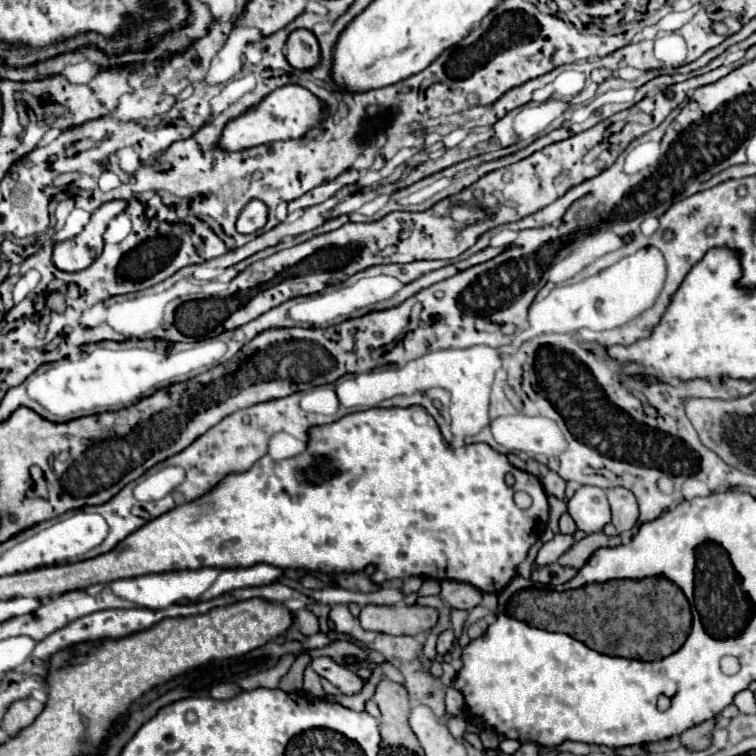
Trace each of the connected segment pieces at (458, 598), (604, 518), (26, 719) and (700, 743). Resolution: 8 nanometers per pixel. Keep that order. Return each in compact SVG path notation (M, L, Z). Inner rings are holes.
M442 580L442 600L450 606L450 608L460 608L460 610L472 610L474 606L480 604L482 594L472 588L470 584L460 584L460 582L452 582L452 580Z
M582 486L568 500L568 514L574 518L578 530L586 534L600 532L610 522L610 506L606 492L598 486Z
M34 698L18 700L8 708L8 712L4 716L4 722L2 722L2 728L6 730L8 736L16 736L22 728L30 726L42 710L44 710L44 704L40 704Z
M706 720L690 730L686 730L680 740L682 740L682 746L690 748L690 750L704 750L710 746L710 734L714 730L714 720Z

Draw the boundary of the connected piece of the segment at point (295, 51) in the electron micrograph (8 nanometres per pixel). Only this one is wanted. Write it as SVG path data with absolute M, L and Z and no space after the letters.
M294 30L286 42L286 58L292 68L308 70L320 62L320 46L310 30Z

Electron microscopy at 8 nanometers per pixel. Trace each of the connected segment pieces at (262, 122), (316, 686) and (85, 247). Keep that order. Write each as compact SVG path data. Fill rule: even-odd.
M286 84L268 94L254 110L228 122L222 132L220 146L224 150L246 150L276 140L296 140L302 138L308 130L316 128L324 120L324 116L326 116L324 102L318 96L314 96L312 92L308 92L298 84Z
M310 666L304 670L304 690L306 690L306 694L312 696L312 698L322 698L322 696L326 696L326 692L322 690L322 684L320 684L320 676L318 676Z
M122 200L106 202L92 214L90 222L76 238L66 242L56 242L54 254L52 254L52 262L56 264L56 268L64 272L78 272L88 268L102 252L102 246L104 246L102 234L108 222L120 212L124 212L124 208L126 208L126 202Z

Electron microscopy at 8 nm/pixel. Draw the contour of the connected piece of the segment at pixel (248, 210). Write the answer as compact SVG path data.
M250 200L244 210L240 212L238 216L238 222L236 222L236 230L240 234L252 234L260 228L264 228L266 224L266 218L268 218L268 208L262 200Z

